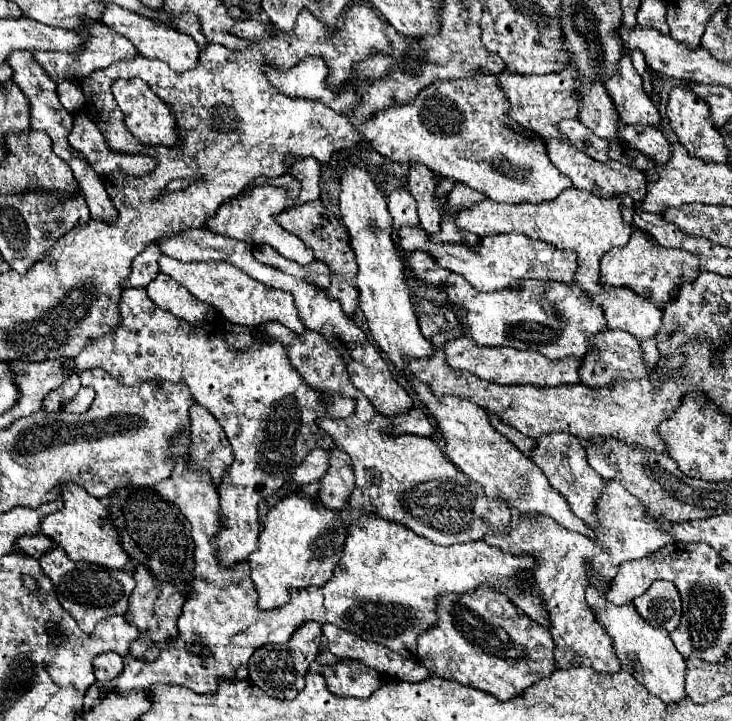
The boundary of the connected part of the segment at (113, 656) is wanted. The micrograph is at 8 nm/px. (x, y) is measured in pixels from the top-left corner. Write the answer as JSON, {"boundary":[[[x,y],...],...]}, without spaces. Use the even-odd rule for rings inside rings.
{"boundary":[[[102,653],[94,659],[94,673],[100,683],[110,683],[122,673],[122,657],[118,653]]]}

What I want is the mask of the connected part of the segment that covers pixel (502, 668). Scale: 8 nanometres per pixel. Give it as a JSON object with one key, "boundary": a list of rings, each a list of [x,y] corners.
{"boundary":[[[480,587],[470,595],[442,595],[438,599],[438,625],[418,637],[418,659],[434,675],[482,689],[500,701],[510,701],[522,695],[528,687],[556,671],[554,641],[548,629],[532,623],[532,619],[528,619],[520,609],[512,607],[504,595],[492,591],[490,587]]]}

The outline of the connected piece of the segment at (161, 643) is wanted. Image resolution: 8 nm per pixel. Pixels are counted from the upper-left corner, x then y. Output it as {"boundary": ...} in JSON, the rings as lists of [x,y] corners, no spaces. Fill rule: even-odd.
{"boundary":[[[136,565],[134,571],[134,579],[136,579],[136,587],[130,595],[128,601],[128,611],[126,611],[126,621],[134,627],[138,627],[140,635],[138,639],[134,639],[134,643],[130,643],[130,655],[134,655],[136,659],[158,659],[158,655],[164,651],[164,647],[168,645],[170,639],[178,637],[178,627],[176,621],[180,617],[182,605],[184,605],[184,595],[180,591],[180,587],[176,583],[162,583],[152,579],[152,573],[142,567]]]}

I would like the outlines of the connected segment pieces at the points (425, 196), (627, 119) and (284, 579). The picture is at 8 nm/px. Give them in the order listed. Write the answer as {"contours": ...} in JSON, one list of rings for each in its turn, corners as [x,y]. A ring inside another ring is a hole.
{"contours":[[[[410,161],[408,175],[408,191],[418,203],[418,215],[422,229],[428,233],[440,231],[440,207],[444,207],[448,193],[454,189],[454,181],[446,177],[436,177],[426,165]]],[[[630,55],[618,61],[618,71],[604,83],[608,95],[612,97],[622,123],[626,125],[658,125],[662,119],[652,99],[642,87],[642,77],[636,73]]],[[[288,495],[268,511],[258,537],[258,551],[250,553],[252,581],[258,591],[258,607],[270,611],[290,601],[290,589],[322,587],[332,577],[344,549],[346,529],[338,511],[316,505],[314,497]]]]}

